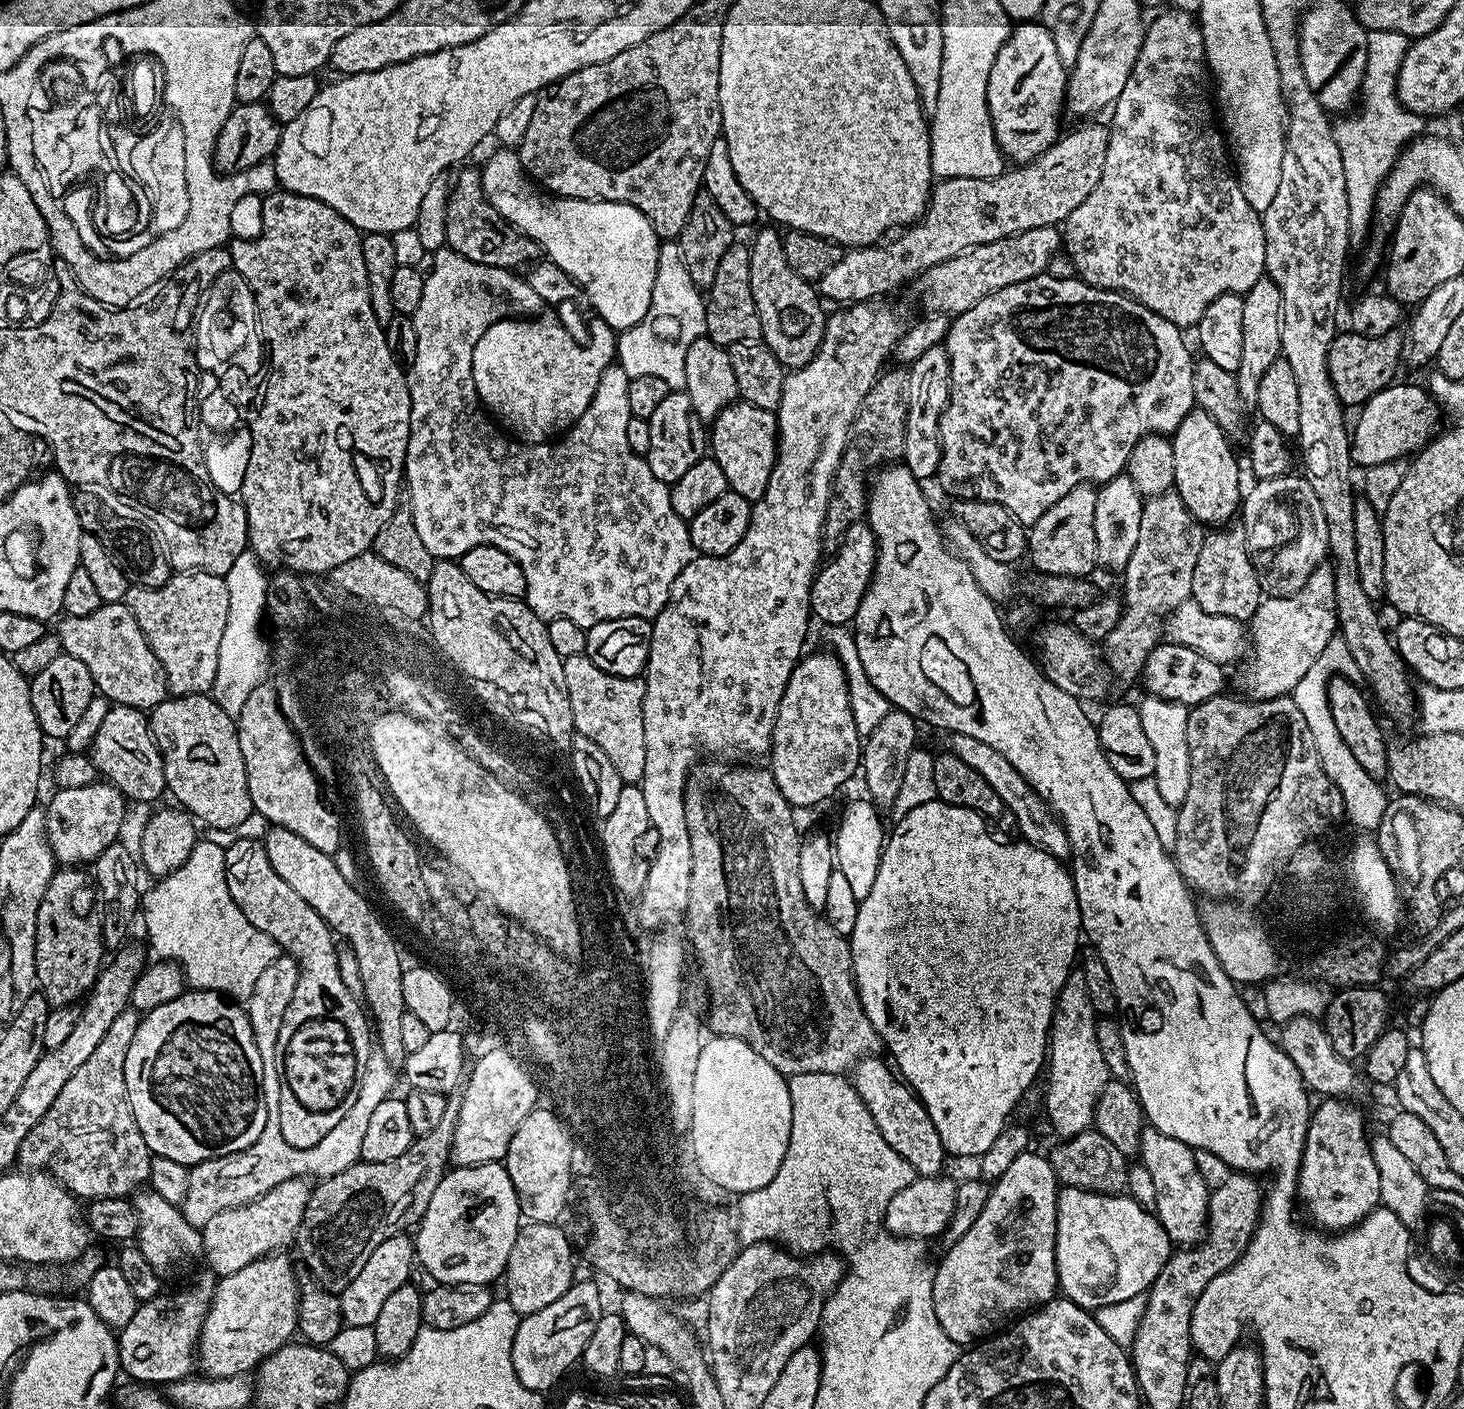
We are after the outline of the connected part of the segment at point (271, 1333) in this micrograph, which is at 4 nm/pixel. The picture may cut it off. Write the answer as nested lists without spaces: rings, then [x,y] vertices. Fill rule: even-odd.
[[[284,1254],[263,1256],[261,1260],[255,1260],[250,1266],[244,1266],[234,1274],[219,1277],[212,1295],[212,1305],[208,1307],[208,1313],[200,1331],[199,1371],[201,1368],[200,1372],[205,1377],[214,1379],[251,1373],[260,1361],[276,1352],[283,1344],[289,1343],[297,1335],[299,1297],[297,1273],[292,1273],[292,1264]]]

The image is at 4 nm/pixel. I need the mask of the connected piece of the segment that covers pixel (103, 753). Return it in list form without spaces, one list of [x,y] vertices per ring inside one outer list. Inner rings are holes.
[[[112,704],[98,734],[94,734],[90,755],[97,773],[107,783],[113,784],[129,801],[137,800],[140,804],[148,804],[160,795],[165,795],[168,783],[162,754],[158,750],[156,739],[152,737],[150,716],[145,709]]]

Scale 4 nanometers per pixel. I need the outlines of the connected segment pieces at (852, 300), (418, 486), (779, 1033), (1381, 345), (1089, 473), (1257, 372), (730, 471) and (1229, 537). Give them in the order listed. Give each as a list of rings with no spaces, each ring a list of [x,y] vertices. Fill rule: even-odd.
[[[1084,122],[1081,123],[1084,124],[1081,128],[1076,128],[1073,132],[1065,131],[1060,139],[1051,144],[1036,160],[1009,167],[994,178],[940,180],[928,197],[928,209],[915,224],[907,225],[899,234],[879,244],[871,244],[869,248],[845,251],[843,258],[819,280],[818,291],[821,297],[828,299],[829,296],[830,299],[837,300],[837,305],[840,306],[872,302],[877,298],[884,298],[880,296],[894,291],[906,280],[913,281],[930,266],[938,266],[958,254],[968,252],[974,246],[998,242],[1026,230],[1063,225],[1068,216],[1074,214],[1074,210],[1078,210],[1078,206],[1082,206],[1086,198],[1090,198],[1090,190],[1094,190],[1094,186],[1098,186],[1098,178],[1102,178],[1102,166],[1106,166],[1108,128],[1092,123],[1096,122]]]
[[[447,246],[435,253],[431,260],[432,269],[427,269],[424,277],[422,302],[418,302],[418,310],[412,317],[414,330],[418,330],[418,351],[414,354],[414,362],[406,368],[410,390],[410,438],[404,451],[402,469],[403,483],[405,485],[408,483],[406,499],[412,507],[414,526],[422,538],[422,546],[426,546],[426,550],[430,550],[430,554],[436,560],[456,560],[462,554],[466,554],[466,550],[483,544],[489,544],[510,554],[510,558],[514,558],[518,566],[522,566],[522,574],[526,574],[526,590],[523,599],[530,611],[539,620],[545,622],[554,618],[570,618],[570,622],[587,630],[598,622],[606,622],[614,618],[652,620],[666,606],[670,598],[670,590],[674,586],[674,578],[678,578],[678,574],[682,574],[682,570],[691,562],[694,549],[688,533],[689,521],[683,520],[672,505],[671,487],[663,484],[658,478],[654,478],[654,470],[650,470],[645,457],[634,454],[634,450],[630,450],[630,442],[626,439],[626,426],[632,415],[630,414],[630,386],[628,385],[630,377],[626,374],[626,370],[622,370],[616,362],[605,370],[598,382],[598,390],[594,390],[594,398],[590,398],[590,406],[586,406],[586,412],[582,414],[582,418],[574,421],[568,431],[559,438],[542,444],[525,444],[505,434],[497,427],[493,417],[480,402],[480,395],[474,386],[472,351],[474,346],[478,346],[478,338],[482,338],[482,334],[490,330],[490,326],[494,326],[499,320],[535,317],[539,313],[536,311],[545,307],[544,300],[538,298],[538,293],[528,285],[523,275],[506,268],[482,266],[478,262],[470,262],[470,258],[462,258],[462,254],[453,252]]]
[[[712,762],[716,764],[697,763],[696,767],[688,774],[688,781],[684,787],[684,805],[686,806],[686,826],[690,830],[690,850],[692,851],[692,865],[690,866],[690,898],[688,899],[688,910],[686,913],[686,925],[688,924],[687,943],[696,951],[696,960],[700,963],[700,972],[704,975],[704,984],[708,987],[708,1020],[706,1016],[706,1024],[713,1029],[711,1030],[717,1036],[725,1036],[726,1038],[738,1038],[742,1042],[746,1042],[746,1046],[750,1046],[750,1050],[754,1050],[762,1058],[766,1058],[766,1062],[770,1062],[770,1066],[774,1066],[774,1070],[781,1072],[785,1078],[791,1078],[798,1074],[834,1074],[839,1076],[847,1073],[856,1067],[859,1060],[865,1056],[871,1056],[879,1053],[882,1048],[880,1036],[874,1030],[874,1026],[870,1022],[870,1018],[866,1018],[866,1010],[860,1001],[860,995],[856,989],[856,977],[852,975],[852,945],[842,935],[838,934],[838,930],[834,930],[834,926],[830,926],[818,915],[817,909],[814,909],[806,902],[806,896],[802,894],[802,882],[798,879],[798,854],[800,853],[800,841],[802,832],[796,829],[796,820],[792,805],[786,802],[786,798],[782,798],[782,790],[778,790],[778,786],[774,782],[771,771],[767,767],[764,768],[748,768],[744,762]]]
[[[1351,330],[1341,331],[1328,351],[1330,378],[1341,404],[1363,406],[1374,393],[1393,383],[1395,376],[1392,375],[1402,364],[1405,348],[1405,337],[1396,330],[1381,336],[1360,336]]]
[[[1045,274],[1035,276],[1026,282],[1014,282],[1014,286],[1006,286],[1002,290],[998,290],[994,294],[990,294],[986,298],[982,298],[982,302],[978,302],[970,310],[961,312],[959,316],[951,321],[948,335],[943,340],[943,347],[948,353],[948,359],[952,365],[952,382],[950,385],[950,399],[948,405],[944,407],[944,413],[940,415],[940,445],[942,446],[942,458],[940,459],[940,471],[938,473],[938,481],[946,491],[956,500],[981,500],[982,502],[994,502],[998,506],[1002,506],[1006,511],[1018,521],[1019,524],[1031,526],[1038,522],[1038,518],[1049,510],[1060,498],[1070,493],[1079,484],[1089,484],[1099,486],[1105,484],[1108,480],[1113,480],[1115,476],[1121,475],[1128,467],[1128,459],[1134,450],[1134,446],[1144,436],[1153,434],[1171,434],[1175,432],[1177,426],[1182,422],[1182,418],[1194,411],[1196,408],[1196,399],[1194,398],[1194,355],[1188,349],[1188,344],[1184,341],[1185,333],[1176,327],[1174,322],[1170,322],[1166,318],[1162,318],[1154,310],[1150,310],[1146,306],[1142,306],[1139,302],[1130,296],[1124,295],[1122,292],[1111,292],[1105,288],[1095,288],[1093,284],[1085,284],[1079,278],[1071,278],[1072,280],[1063,280],[1060,276],[1052,276],[1053,274]]]
[[[1261,278],[1258,282],[1254,282],[1254,286],[1250,286],[1248,292],[1243,293],[1244,301],[1242,302],[1242,362],[1238,362],[1238,370],[1236,373],[1236,381],[1238,382],[1238,394],[1244,399],[1245,405],[1255,405],[1258,398],[1258,382],[1262,382],[1262,374],[1266,374],[1266,370],[1274,364],[1278,359],[1281,359],[1282,353],[1280,347],[1282,346],[1282,294],[1278,290],[1278,286],[1273,280]]]
[[[737,402],[727,406],[716,415],[710,424],[710,455],[713,460],[722,466],[726,473],[726,482],[729,489],[736,492],[749,502],[761,500],[766,490],[766,482],[770,482],[770,470],[776,465],[776,413],[770,410],[762,410],[753,404]]]
[[[1239,522],[1217,527],[1205,535],[1198,563],[1194,566],[1194,582],[1190,599],[1206,614],[1222,614],[1222,618],[1251,621],[1262,599],[1258,574],[1250,562],[1244,526]]]

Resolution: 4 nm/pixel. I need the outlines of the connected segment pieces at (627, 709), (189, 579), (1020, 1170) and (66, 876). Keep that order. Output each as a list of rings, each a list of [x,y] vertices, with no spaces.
[[[586,655],[566,656],[563,662],[570,710],[574,714],[573,729],[606,753],[620,780],[625,784],[639,784],[646,770],[646,730],[642,726],[644,680],[606,674],[606,670],[598,670]]]
[[[176,572],[157,588],[129,586],[122,603],[132,611],[158,662],[162,662],[169,693],[172,696],[207,693],[214,682],[214,674],[218,674],[218,646],[222,646],[222,630],[226,630],[226,614],[230,610],[230,594],[226,590],[224,578],[209,572]]]
[[[1029,1150],[1022,1153],[1018,1158],[1014,1158],[1014,1163],[1002,1174],[999,1180],[991,1185],[988,1193],[986,1206],[982,1206],[982,1214],[978,1214],[978,1222],[958,1238],[958,1242],[947,1249],[948,1253],[941,1258],[940,1264],[935,1265],[932,1277],[932,1297],[934,1298],[934,1314],[938,1318],[938,1326],[946,1330],[946,1334],[957,1346],[968,1346],[981,1338],[991,1337],[999,1333],[1009,1322],[1033,1311],[1037,1306],[1048,1303],[1058,1292],[1058,1281],[1056,1278],[1056,1193],[1058,1191],[1058,1181],[1052,1161],[1047,1155],[1035,1156],[1035,1151]]]
[[[80,866],[61,867],[50,878],[50,886],[46,886],[46,894],[42,894],[42,906],[38,906],[36,984],[52,1008],[83,1001],[91,992],[92,983],[96,981],[96,975],[106,960],[104,935],[100,929],[102,920],[98,915],[98,893],[93,877],[84,872],[87,871]]]

